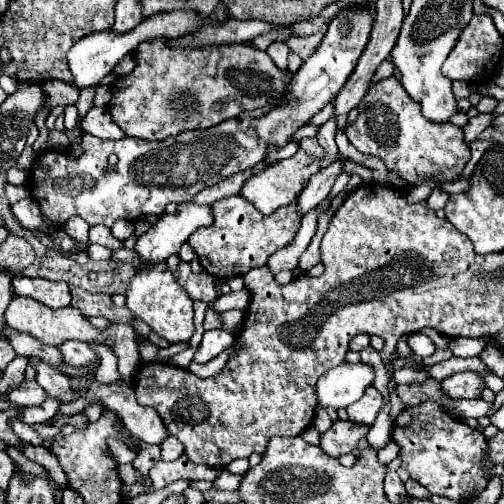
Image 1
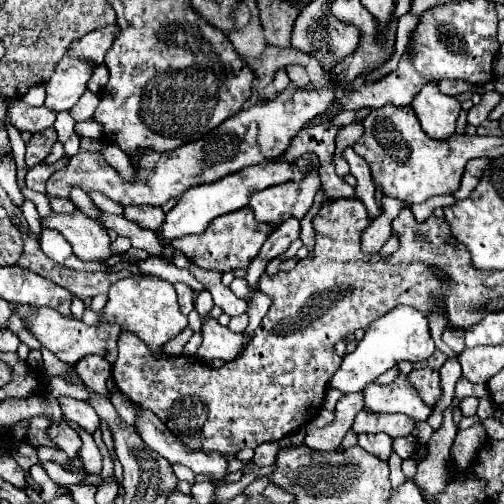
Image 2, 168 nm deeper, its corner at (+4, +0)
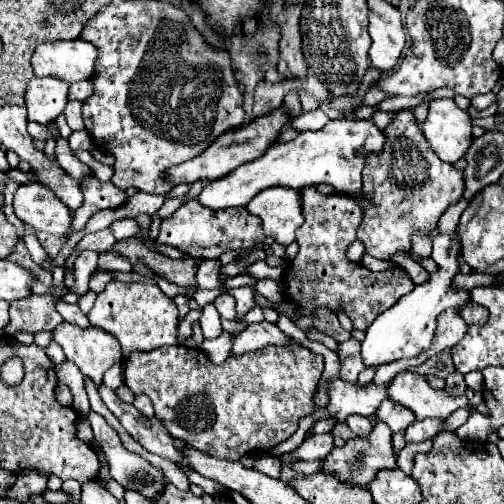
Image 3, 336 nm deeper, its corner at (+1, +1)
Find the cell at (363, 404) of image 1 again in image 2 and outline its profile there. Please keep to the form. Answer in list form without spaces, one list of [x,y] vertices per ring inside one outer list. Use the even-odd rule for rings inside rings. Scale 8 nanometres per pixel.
[[[410,362],[398,364],[398,378],[386,386],[368,384],[364,388],[366,408],[372,412],[402,412],[412,420],[428,420],[434,406],[428,406],[420,400],[420,394],[408,382],[408,374],[412,372]]]

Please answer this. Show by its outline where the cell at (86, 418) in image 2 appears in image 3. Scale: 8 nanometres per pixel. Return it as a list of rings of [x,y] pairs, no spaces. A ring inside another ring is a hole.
[[[91,411],[91,429],[95,433],[95,441],[103,447],[107,459],[109,459],[109,471],[111,477],[121,483],[125,489],[135,489],[147,499],[153,499],[163,487],[165,487],[165,477],[159,469],[155,469],[149,461],[143,457],[129,453],[123,449],[119,435],[115,433],[113,427],[101,417],[99,413]]]

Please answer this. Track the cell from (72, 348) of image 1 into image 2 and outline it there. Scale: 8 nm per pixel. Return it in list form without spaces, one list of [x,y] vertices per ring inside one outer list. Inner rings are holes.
[[[86,356],[84,360],[80,360],[76,364],[76,370],[78,370],[80,380],[84,380],[84,384],[86,384],[86,388],[90,392],[100,392],[104,396],[110,396],[108,388],[106,388],[106,380],[110,376],[112,366],[104,358],[100,358],[100,356]]]

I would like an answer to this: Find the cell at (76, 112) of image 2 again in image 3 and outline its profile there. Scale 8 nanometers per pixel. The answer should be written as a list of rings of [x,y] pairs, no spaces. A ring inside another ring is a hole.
[[[69,101],[67,103],[67,107],[65,107],[65,111],[63,111],[63,115],[67,117],[67,123],[69,123],[69,127],[73,129],[73,131],[77,131],[77,129],[83,129],[83,101]]]

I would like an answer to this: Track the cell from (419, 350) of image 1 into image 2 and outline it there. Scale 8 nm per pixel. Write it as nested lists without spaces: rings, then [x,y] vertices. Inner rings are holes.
[[[404,304],[396,306],[386,316],[374,320],[370,324],[370,328],[366,330],[364,338],[358,342],[356,350],[352,354],[344,356],[340,368],[336,370],[336,374],[330,380],[330,388],[340,390],[344,394],[360,392],[370,382],[374,382],[380,374],[384,374],[386,370],[396,366],[398,362],[402,362],[402,360],[410,360],[410,362],[428,360],[434,350],[436,350],[436,346],[430,336],[428,318],[412,306],[404,306]]]

